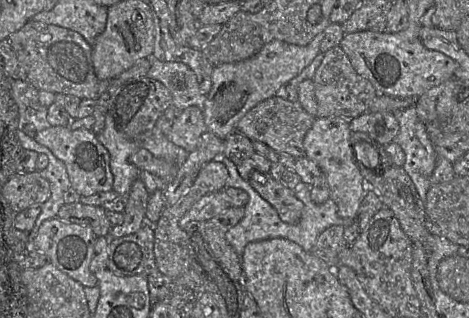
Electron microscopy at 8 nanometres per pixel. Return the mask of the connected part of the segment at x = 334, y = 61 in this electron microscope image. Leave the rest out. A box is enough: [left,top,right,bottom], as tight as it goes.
[313,46,378,119]

